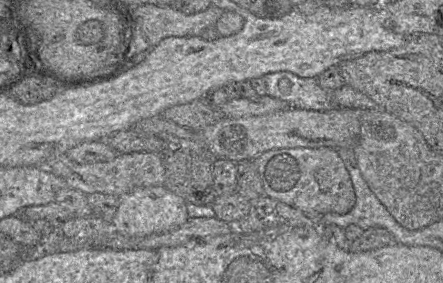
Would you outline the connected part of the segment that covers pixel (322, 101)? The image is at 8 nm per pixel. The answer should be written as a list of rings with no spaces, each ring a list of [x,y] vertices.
[[[291,72],[264,75],[267,95],[287,102],[290,108],[325,112],[333,108],[330,92],[320,87],[318,79],[302,78]]]

